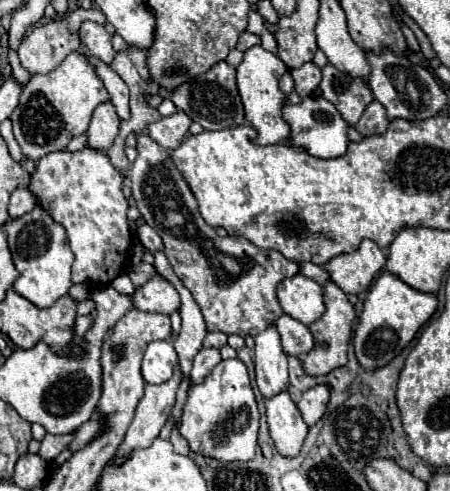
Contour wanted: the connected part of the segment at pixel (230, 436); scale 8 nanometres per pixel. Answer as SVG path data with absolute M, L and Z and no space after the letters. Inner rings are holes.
M239 358L221 360L201 384L193 384L183 404L181 420L175 424L193 452L219 462L247 462L257 450L259 410L247 376L247 368Z

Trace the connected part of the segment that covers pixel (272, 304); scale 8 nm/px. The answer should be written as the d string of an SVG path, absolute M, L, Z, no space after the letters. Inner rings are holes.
M141 134L137 138L139 156L131 166L133 198L145 222L163 238L163 252L199 304L209 332L257 336L281 314L275 288L281 280L299 272L299 264L287 260L277 250L261 250L243 236L219 238L197 210L197 200L177 170L171 154Z

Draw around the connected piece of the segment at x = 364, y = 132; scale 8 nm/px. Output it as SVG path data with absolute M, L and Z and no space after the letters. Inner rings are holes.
M371 102L365 110L365 114L361 116L361 120L357 122L355 130L361 136L375 136L375 134L383 134L387 130L387 116L385 116L385 108L379 102Z

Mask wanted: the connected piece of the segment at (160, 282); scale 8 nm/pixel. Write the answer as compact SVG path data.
M153 274L143 286L135 288L133 306L145 312L171 314L179 308L179 294L169 280L159 274Z

